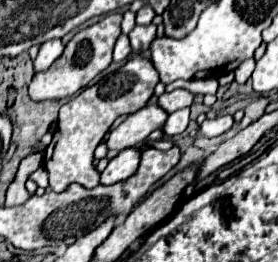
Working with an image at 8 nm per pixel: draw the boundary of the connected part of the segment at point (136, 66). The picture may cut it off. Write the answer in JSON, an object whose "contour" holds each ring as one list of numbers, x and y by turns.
{"contour":[[132,56,120,70,108,74,102,82,82,90,76,98,68,100,60,108,58,128,54,132,52,144,44,151,44,168,50,174,50,188,54,192,64,192,68,184,80,184,84,188,94,188,100,174,94,170,94,150,106,136,112,122,124,114,134,114,144,108,150,100,154,86,158,84,158,72,152,62,144,56]]}

